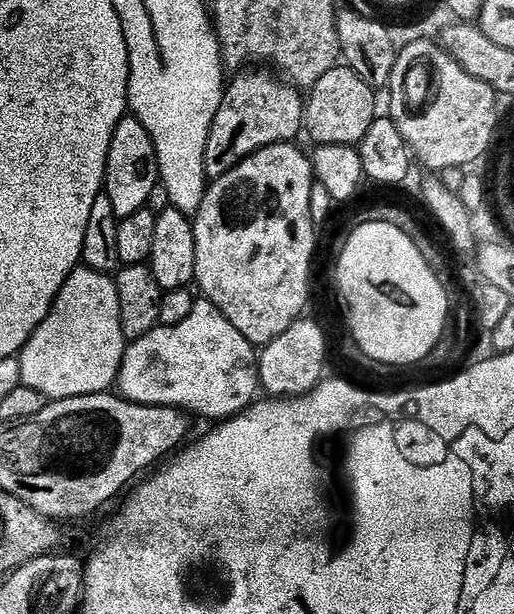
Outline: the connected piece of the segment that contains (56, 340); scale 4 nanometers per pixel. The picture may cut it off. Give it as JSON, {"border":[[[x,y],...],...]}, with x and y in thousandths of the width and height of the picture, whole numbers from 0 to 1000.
{"border":[[[156,432],[125,458],[93,516],[86,516],[33,580],[43,609],[41,629],[70,634],[97,653],[212,638],[230,622],[230,603],[247,564],[249,554],[233,536],[233,484],[222,454],[208,443],[181,441],[177,435]]]}

